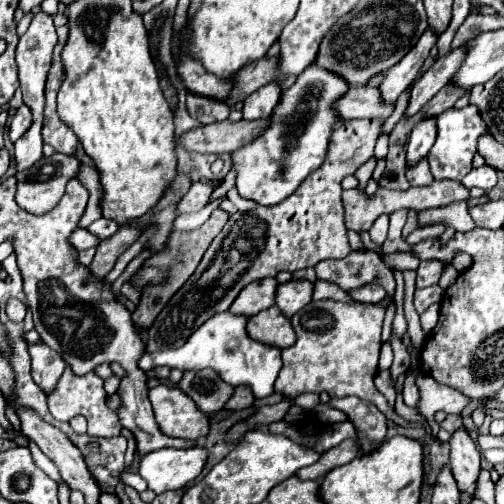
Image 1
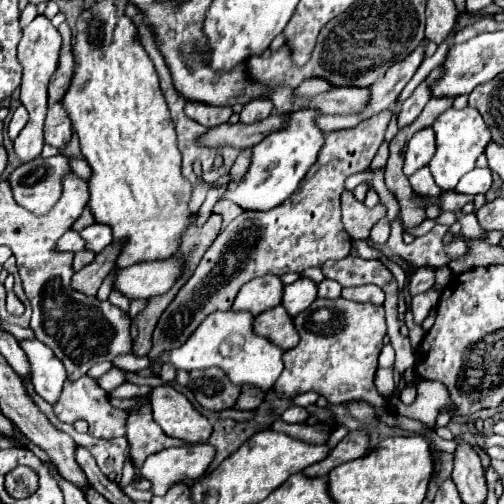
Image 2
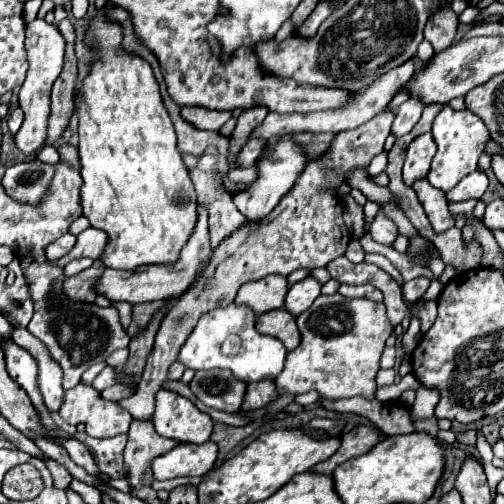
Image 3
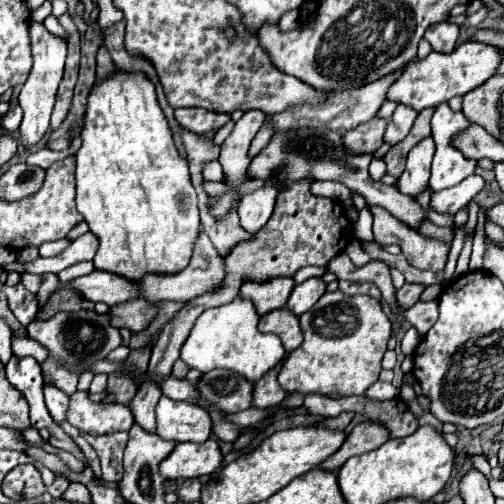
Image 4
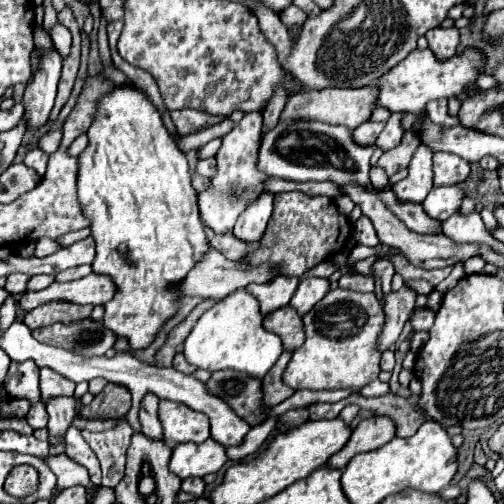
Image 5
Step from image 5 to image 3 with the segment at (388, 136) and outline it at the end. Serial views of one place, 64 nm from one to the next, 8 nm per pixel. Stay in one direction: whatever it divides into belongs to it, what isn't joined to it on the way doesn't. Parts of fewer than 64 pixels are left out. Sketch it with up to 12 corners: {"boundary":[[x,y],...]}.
{"boundary":[[408,100],[396,110],[392,132],[408,134],[420,120],[424,104]]}

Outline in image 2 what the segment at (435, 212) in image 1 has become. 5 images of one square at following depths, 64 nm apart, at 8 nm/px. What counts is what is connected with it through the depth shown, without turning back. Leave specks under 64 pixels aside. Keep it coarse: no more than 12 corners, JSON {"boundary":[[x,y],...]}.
{"boundary":[[454,212],[466,238],[484,232],[474,212]]}

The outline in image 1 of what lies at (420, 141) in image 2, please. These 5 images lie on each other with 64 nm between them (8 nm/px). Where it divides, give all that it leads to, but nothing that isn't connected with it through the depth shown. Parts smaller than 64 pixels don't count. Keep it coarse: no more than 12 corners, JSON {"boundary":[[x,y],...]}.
{"boundary":[[422,118],[410,132],[408,164],[428,156],[436,118]]}

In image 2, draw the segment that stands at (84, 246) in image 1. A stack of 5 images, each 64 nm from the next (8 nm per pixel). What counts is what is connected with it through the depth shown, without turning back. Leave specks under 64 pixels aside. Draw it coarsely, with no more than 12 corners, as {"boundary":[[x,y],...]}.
{"boundary":[[70,230],[60,238],[58,248],[84,250],[80,232]]}

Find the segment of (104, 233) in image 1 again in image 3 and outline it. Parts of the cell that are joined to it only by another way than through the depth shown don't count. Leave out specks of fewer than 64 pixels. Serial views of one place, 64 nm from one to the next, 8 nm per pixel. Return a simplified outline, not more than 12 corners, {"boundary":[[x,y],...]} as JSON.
{"boundary":[[98,228],[78,234],[76,246],[56,260],[64,266],[74,258],[100,258],[106,238]]}

